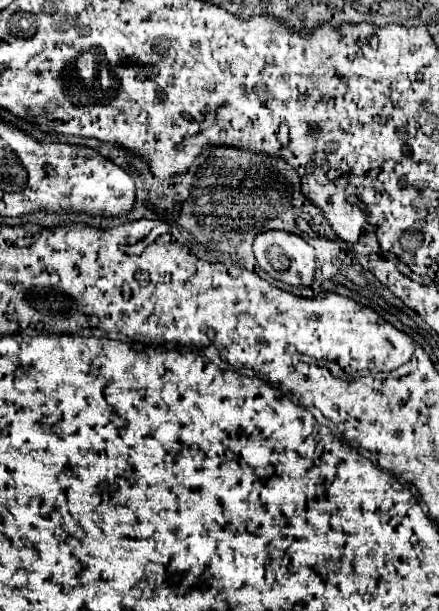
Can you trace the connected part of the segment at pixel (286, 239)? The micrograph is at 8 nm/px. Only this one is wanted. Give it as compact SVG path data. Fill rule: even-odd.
M264 230L254 238L254 256L264 272L268 272L274 280L286 282L290 286L310 284L314 278L314 270L318 266L312 246L300 238L298 234L286 230Z

